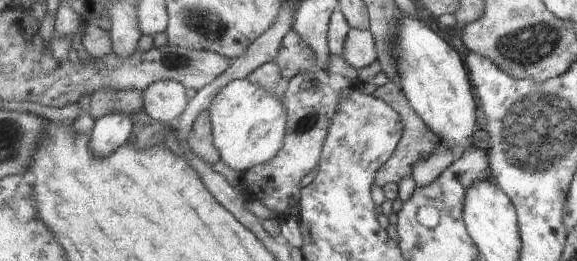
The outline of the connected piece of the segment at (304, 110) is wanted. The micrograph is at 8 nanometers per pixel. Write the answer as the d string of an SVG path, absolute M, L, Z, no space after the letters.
M325 69L294 76L285 85L281 94L288 112L288 132L284 147L273 160L259 164L245 173L245 197L247 201L259 200L277 216L294 217L298 221L301 212L301 179L311 174L320 163L333 116L340 108L341 91L331 86L331 75Z

